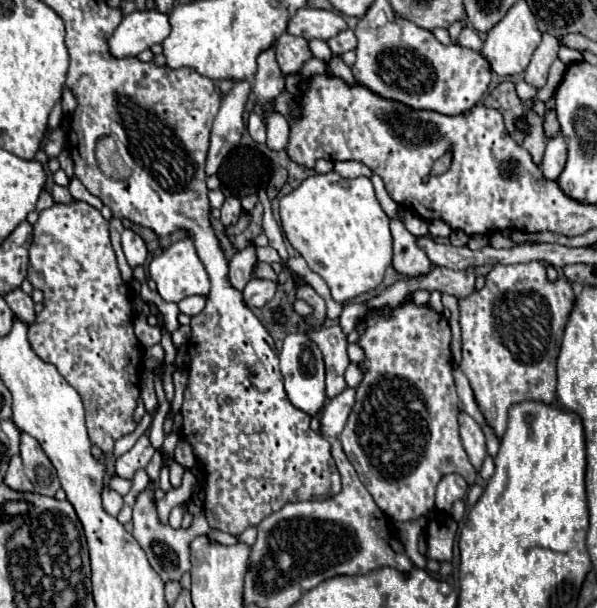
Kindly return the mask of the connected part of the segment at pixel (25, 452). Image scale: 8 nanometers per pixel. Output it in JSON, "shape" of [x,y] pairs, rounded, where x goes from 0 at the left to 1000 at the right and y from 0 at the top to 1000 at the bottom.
{"shape":[[[34,712],[34,752],[40,758],[44,785],[54,791],[57,808],[67,814],[90,814],[101,804],[101,791],[94,785],[94,771],[84,755],[64,732],[57,719],[47,712]]]}

